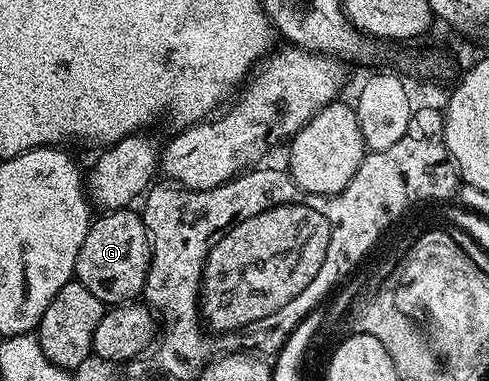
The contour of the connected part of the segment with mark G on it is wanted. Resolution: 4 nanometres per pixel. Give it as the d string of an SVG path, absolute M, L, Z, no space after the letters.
M117 208L104 211L92 219L89 230L85 234L85 242L81 242L81 250L77 254L74 279L79 280L81 286L85 286L85 290L97 294L97 298L104 306L126 304L134 301L142 293L150 265L151 237L147 234L142 215L135 210Z

